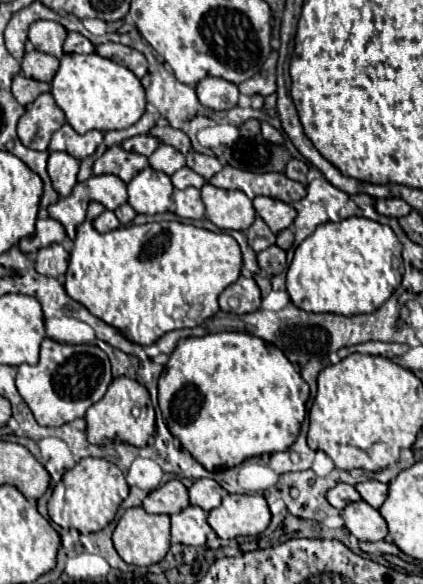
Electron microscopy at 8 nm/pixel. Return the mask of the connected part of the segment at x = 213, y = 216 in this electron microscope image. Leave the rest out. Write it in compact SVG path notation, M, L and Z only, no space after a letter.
M206 183L202 187L202 201L206 205L206 217L224 231L246 231L256 217L252 201L240 191L226 191Z

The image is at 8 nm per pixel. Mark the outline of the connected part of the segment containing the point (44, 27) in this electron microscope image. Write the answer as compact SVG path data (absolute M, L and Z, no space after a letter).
M36 21L30 25L28 41L42 53L50 53L54 57L62 57L62 43L68 31L56 21Z

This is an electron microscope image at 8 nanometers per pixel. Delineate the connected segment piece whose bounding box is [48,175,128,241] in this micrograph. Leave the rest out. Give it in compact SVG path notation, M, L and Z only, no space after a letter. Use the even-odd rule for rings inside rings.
M92 175L86 181L80 181L68 197L60 197L56 203L48 205L48 217L60 221L66 229L70 241L76 239L76 229L86 217L86 209L92 201L102 203L106 209L114 211L124 205L128 199L126 185L116 175Z

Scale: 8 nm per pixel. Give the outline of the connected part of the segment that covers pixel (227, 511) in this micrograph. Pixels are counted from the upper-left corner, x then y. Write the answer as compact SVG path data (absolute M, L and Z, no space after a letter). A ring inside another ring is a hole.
M226 495L222 505L208 513L208 525L220 539L262 533L270 523L270 509L262 495Z

